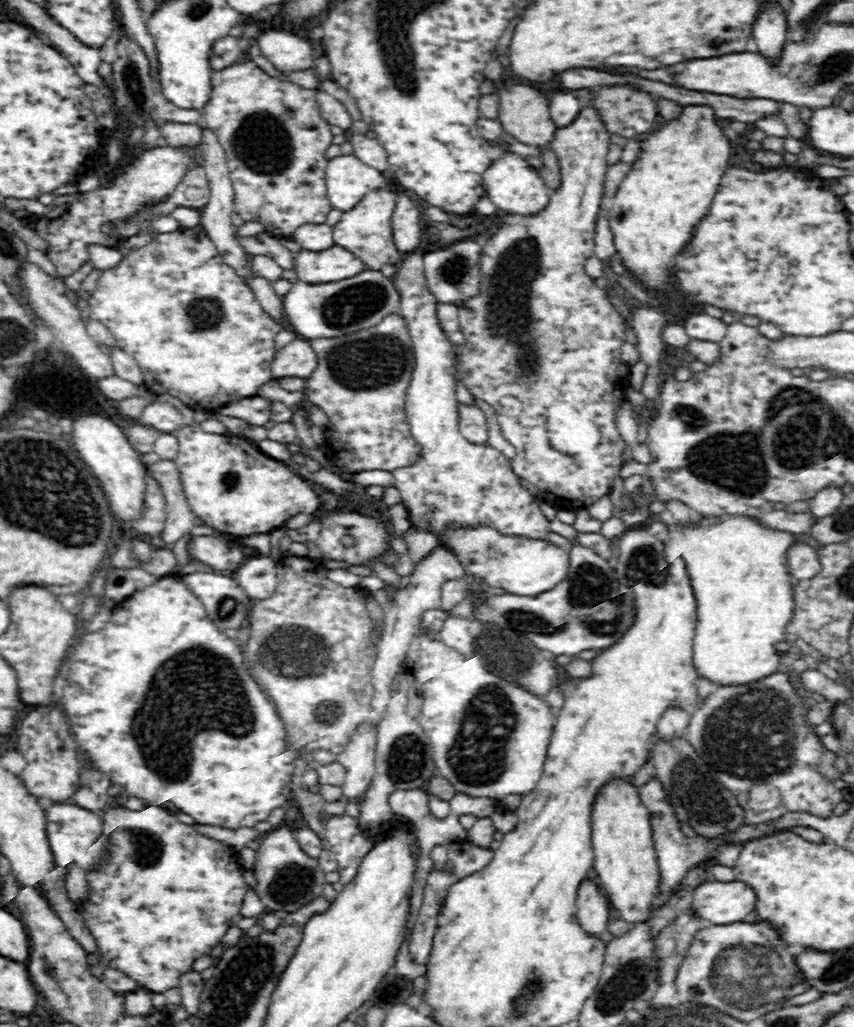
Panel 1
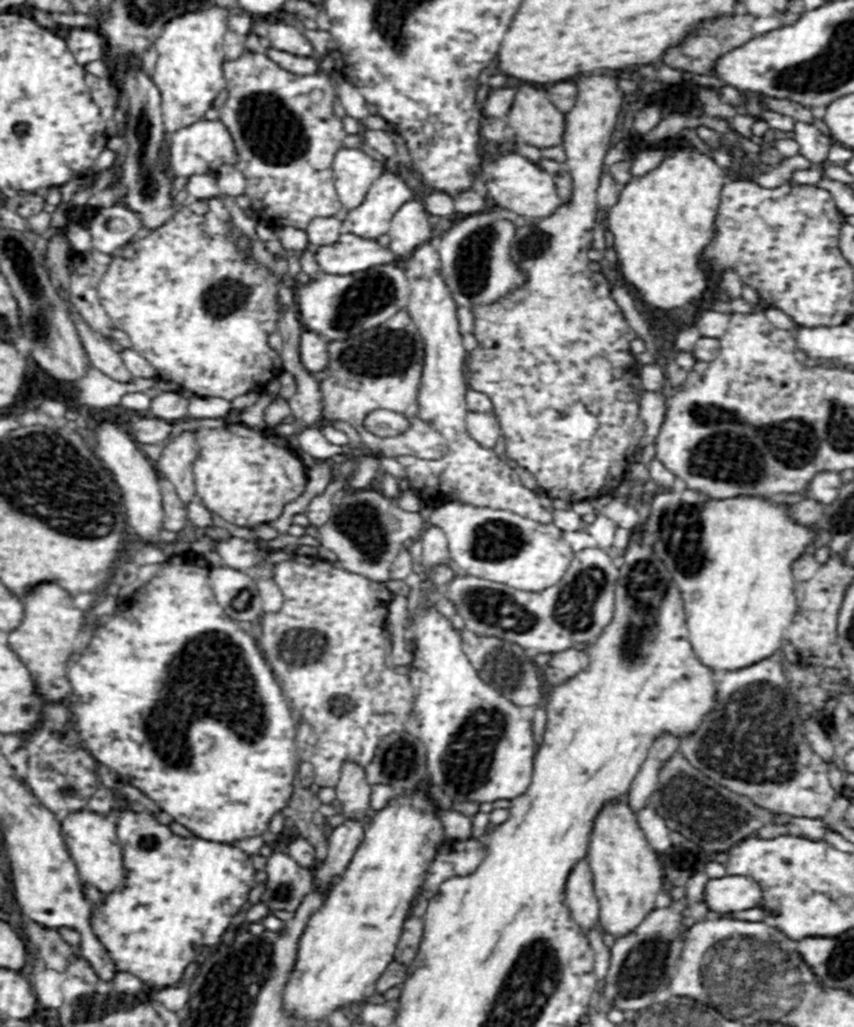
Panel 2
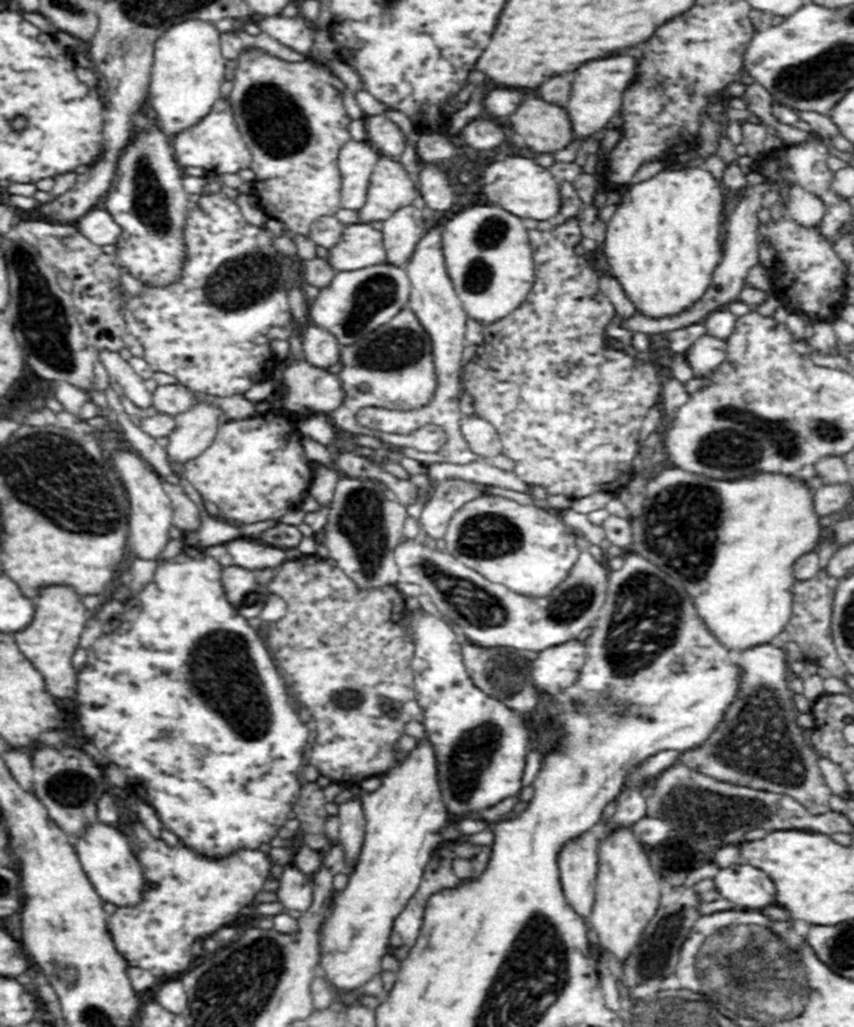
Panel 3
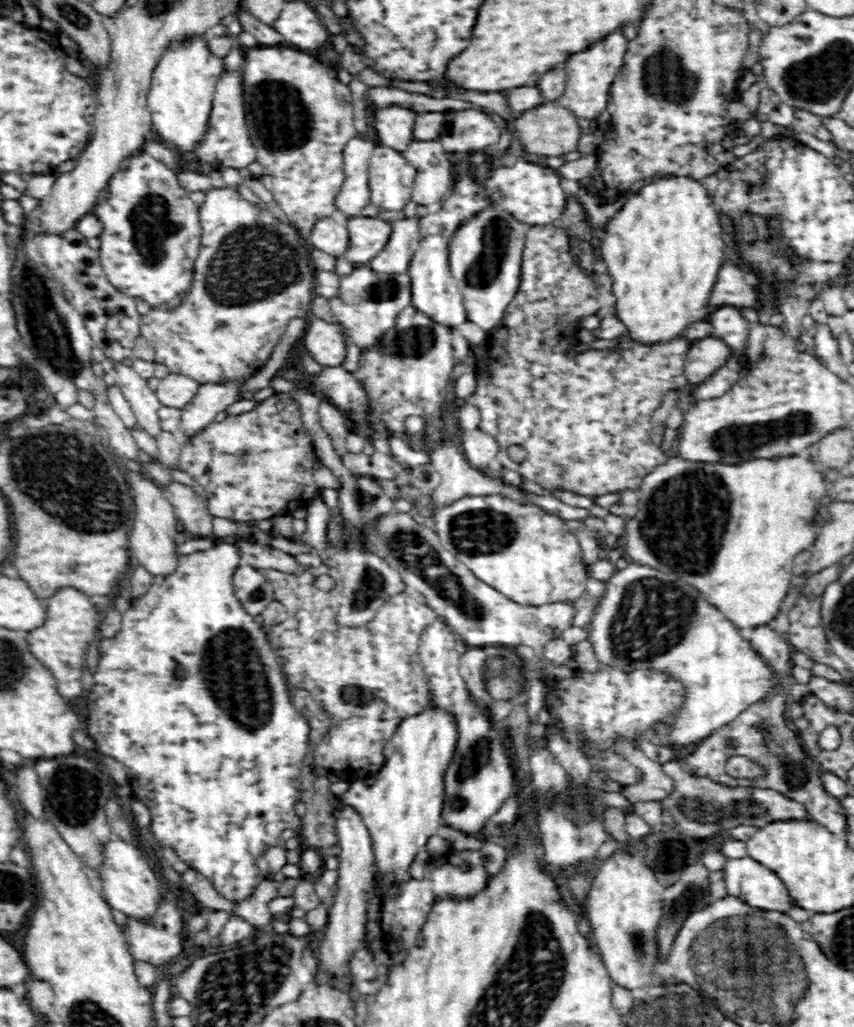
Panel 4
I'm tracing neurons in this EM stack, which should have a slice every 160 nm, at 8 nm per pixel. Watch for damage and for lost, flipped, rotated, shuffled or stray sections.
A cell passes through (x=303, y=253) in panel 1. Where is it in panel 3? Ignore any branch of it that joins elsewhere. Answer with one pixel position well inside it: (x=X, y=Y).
(x=361, y=247)

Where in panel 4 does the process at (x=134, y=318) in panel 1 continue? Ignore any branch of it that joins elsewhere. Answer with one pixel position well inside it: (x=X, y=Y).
(x=253, y=275)

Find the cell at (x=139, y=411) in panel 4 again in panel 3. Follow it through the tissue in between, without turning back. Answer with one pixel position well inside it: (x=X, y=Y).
(x=122, y=373)

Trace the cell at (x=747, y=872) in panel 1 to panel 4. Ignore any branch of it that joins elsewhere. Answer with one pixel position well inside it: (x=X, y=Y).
(x=825, y=875)

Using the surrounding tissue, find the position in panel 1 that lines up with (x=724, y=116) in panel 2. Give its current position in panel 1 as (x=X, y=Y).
(x=718, y=120)

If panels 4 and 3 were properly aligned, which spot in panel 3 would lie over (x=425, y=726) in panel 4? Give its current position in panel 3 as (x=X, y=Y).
(x=425, y=726)

